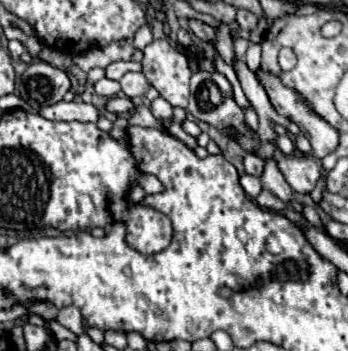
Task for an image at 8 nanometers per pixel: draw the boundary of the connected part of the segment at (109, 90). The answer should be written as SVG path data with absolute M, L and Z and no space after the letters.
M101 79L101 81L97 81L95 85L95 91L99 93L99 95L103 95L103 97L115 97L119 91L121 91L121 87L119 87L119 83L117 81L113 81L113 79Z

